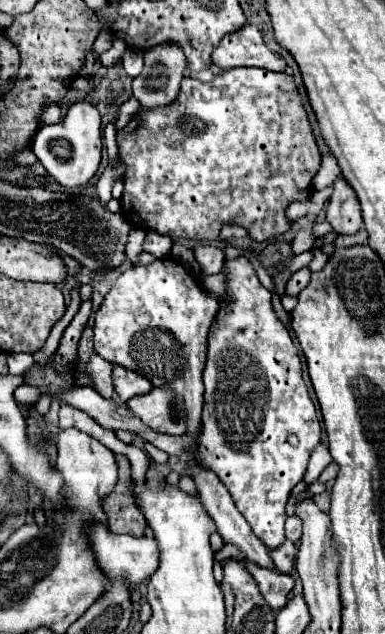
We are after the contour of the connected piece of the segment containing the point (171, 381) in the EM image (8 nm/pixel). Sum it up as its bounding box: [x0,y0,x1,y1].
[94,257,218,437]

